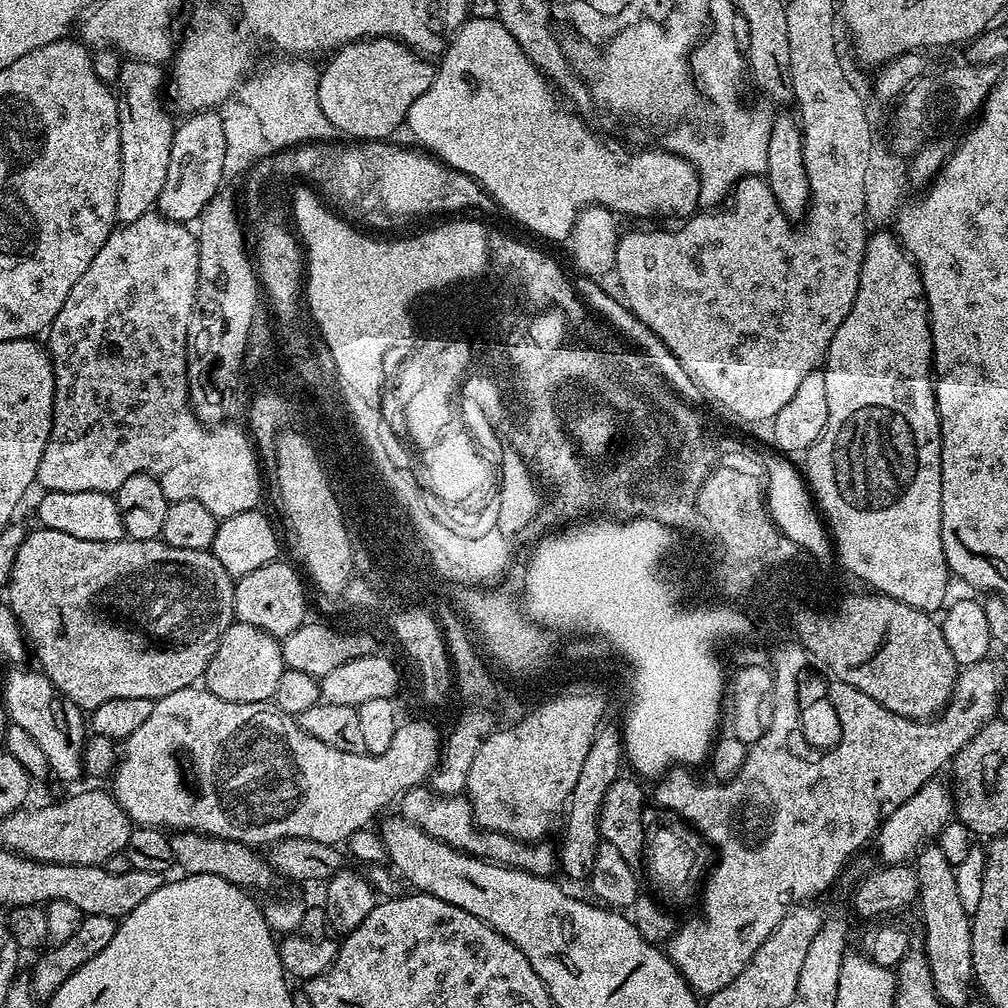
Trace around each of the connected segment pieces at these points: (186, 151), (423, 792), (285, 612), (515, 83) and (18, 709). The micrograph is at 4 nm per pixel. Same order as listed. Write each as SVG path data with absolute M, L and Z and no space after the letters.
M205 110L184 118L175 125L170 164L167 166L165 185L157 200L161 215L168 220L199 221L201 212L221 191L220 183L226 180L223 172L226 139L219 111Z
M428 786L409 788L399 797L399 815L411 824L417 824L426 834L438 838L443 844L449 844L451 848L458 848L467 852L470 856L478 856L493 864L506 864L510 868L520 868L535 876L551 877L552 864L557 863L558 856L554 848L544 842L525 842L515 840L501 832L489 832L477 825L472 817L472 805L463 795L446 796L433 791Z
M273 562L266 566L258 566L258 570L250 570L250 574L235 581L234 590L235 619L242 624L258 626L263 632L269 632L277 638L294 634L294 630L306 623L307 616L304 615L308 612L304 584L300 581L301 573L296 573L288 564L280 563Z
M484 16L480 24L472 23L465 22L450 37L448 47L439 57L432 84L426 94L410 106L406 128L412 131L421 149L471 176L522 227L548 240L567 241L576 216L581 209L592 205L608 208L621 217L687 218L697 211L700 176L690 161L659 146L631 152L620 140L603 140L594 129L584 125L587 124L585 117L560 105L557 89L524 53L514 34L506 30L500 19Z
M24 666L13 667L16 669L4 680L3 711L8 713L11 723L22 726L22 730L27 730L34 742L42 746L51 775L72 784L86 772L84 750L90 732L86 727L85 709L79 708L66 694L59 692L43 672L31 672L28 668L20 667Z

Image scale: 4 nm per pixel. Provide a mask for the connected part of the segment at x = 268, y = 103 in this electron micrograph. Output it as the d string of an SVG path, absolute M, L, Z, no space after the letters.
M306 58L276 59L280 60L270 62L246 76L236 91L236 98L244 98L256 110L266 136L276 144L283 144L286 150L331 139L334 129L318 102L319 69Z

